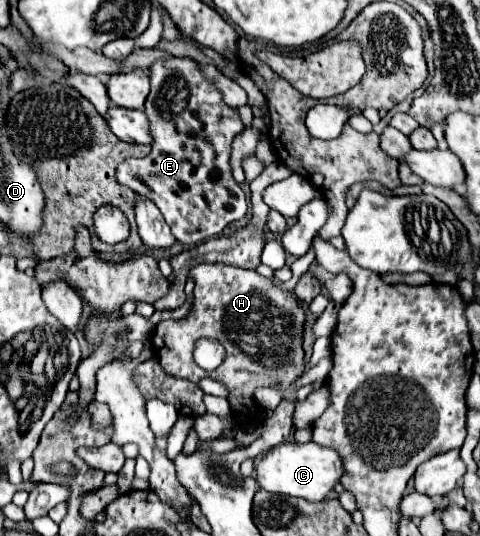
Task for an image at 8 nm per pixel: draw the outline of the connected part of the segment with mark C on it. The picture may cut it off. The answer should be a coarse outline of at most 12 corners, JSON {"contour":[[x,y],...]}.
{"contour":[[284,442],[256,466],[274,494],[324,500],[340,482],[338,452]]}

